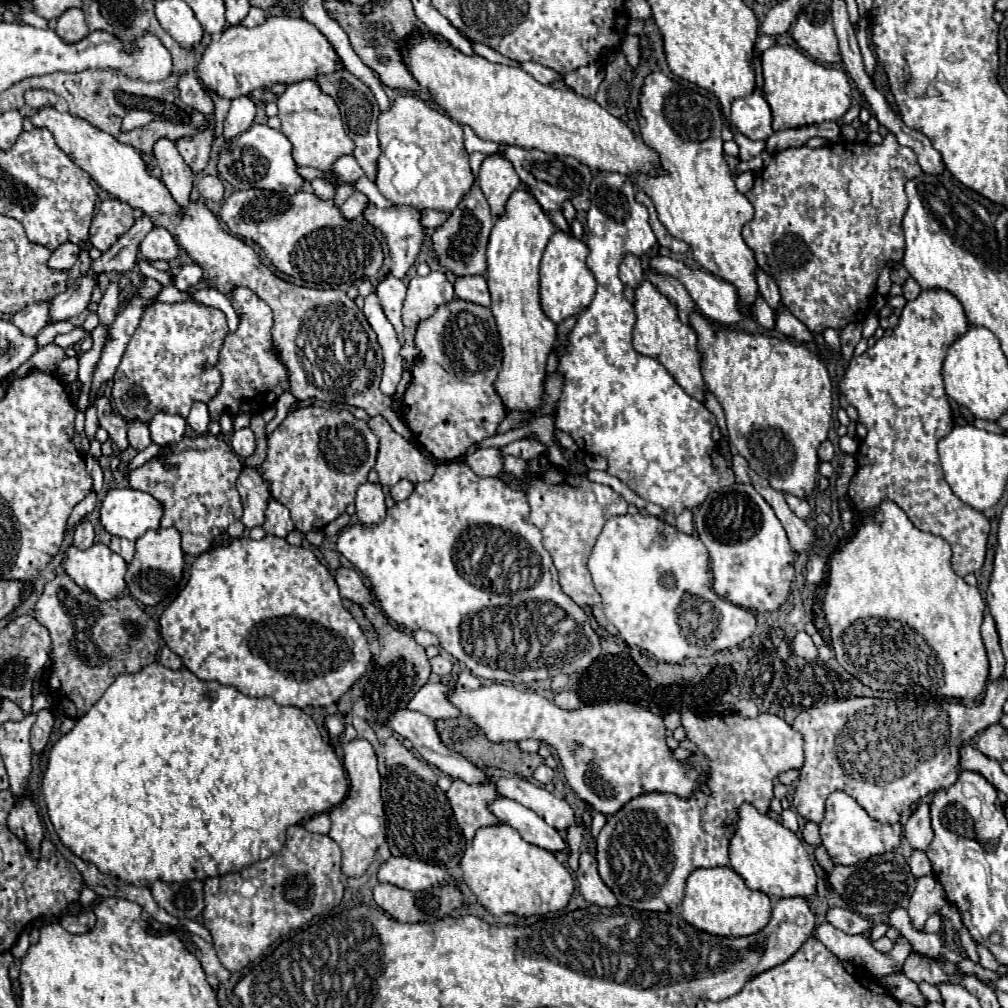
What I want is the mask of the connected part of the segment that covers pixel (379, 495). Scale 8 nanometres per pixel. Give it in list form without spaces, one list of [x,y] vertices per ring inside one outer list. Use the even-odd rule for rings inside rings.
[[[364,482],[356,494],[356,514],[362,524],[376,524],[386,516],[386,492],[382,484]]]

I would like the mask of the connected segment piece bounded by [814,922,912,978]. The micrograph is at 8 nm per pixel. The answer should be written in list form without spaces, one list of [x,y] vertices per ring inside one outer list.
[[[828,922],[820,924],[814,930],[814,938],[820,940],[838,960],[854,962],[856,966],[860,966],[862,970],[866,970],[868,974],[872,974],[876,978],[902,970],[906,954],[912,950],[910,942],[904,936],[900,936],[894,942],[892,952],[882,954],[864,936],[860,936],[860,934],[850,936],[850,934],[834,928]]]

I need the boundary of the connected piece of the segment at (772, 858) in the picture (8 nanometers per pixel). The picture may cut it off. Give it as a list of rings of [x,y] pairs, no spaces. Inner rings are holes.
[[[748,802],[738,808],[738,818],[734,822],[734,834],[730,838],[728,850],[732,870],[742,876],[750,890],[760,890],[772,900],[782,896],[810,898],[816,890],[814,866],[800,838],[780,822],[772,820],[768,814],[760,814]]]

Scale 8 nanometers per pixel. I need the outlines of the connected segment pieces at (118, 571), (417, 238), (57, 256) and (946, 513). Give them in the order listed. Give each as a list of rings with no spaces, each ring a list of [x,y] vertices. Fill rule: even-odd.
[[[74,544],[66,548],[64,552],[64,560],[62,560],[62,570],[86,592],[94,594],[98,600],[112,600],[116,596],[122,594],[122,590],[126,588],[124,584],[124,576],[126,576],[126,562],[114,554],[108,546],[104,544],[94,544],[88,550],[80,550]]]
[[[368,202],[362,216],[366,218],[366,222],[370,226],[374,226],[376,230],[382,232],[388,250],[390,250],[390,258],[392,258],[392,274],[396,278],[403,280],[408,274],[408,270],[412,268],[412,264],[416,262],[422,244],[424,244],[424,236],[426,236],[426,228],[422,226],[422,210],[412,208],[412,206],[392,206],[392,208],[378,208],[376,204]]]
[[[68,242],[68,244],[62,244],[60,248],[56,248],[56,252],[50,256],[48,260],[48,268],[50,270],[62,270],[62,272],[68,272],[74,262],[78,258],[78,246]]]
[[[924,290],[916,300],[904,306],[894,334],[878,340],[862,356],[854,356],[840,382],[840,392],[846,396],[848,404],[858,410],[858,422],[868,428],[868,434],[856,452],[858,470],[852,476],[848,488],[854,506],[858,510],[864,510],[874,508],[880,500],[894,500],[908,514],[910,522],[918,530],[938,534],[950,542],[952,566],[958,576],[966,576],[982,568],[990,532],[988,518],[980,510],[964,504],[950,490],[948,482],[944,480],[936,452],[936,442],[944,438],[954,426],[952,410],[940,376],[940,364],[944,362],[944,352],[948,350],[948,344],[952,344],[952,340],[956,340],[956,336],[960,336],[964,328],[968,328],[968,320],[956,296],[946,290]]]

